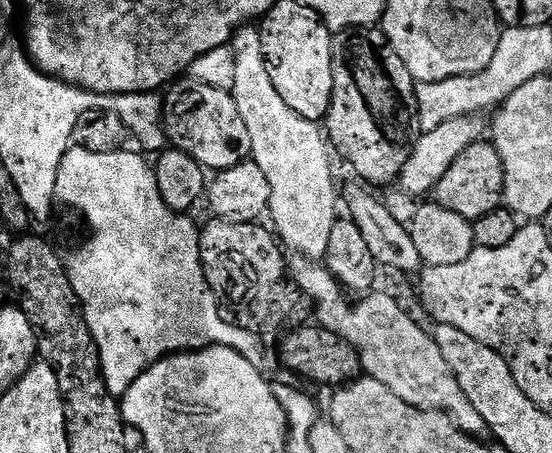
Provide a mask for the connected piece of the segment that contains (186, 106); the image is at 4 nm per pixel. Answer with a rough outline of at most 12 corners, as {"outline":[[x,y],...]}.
{"outline":[[232,91],[164,92],[168,142],[206,172],[250,158]]}

